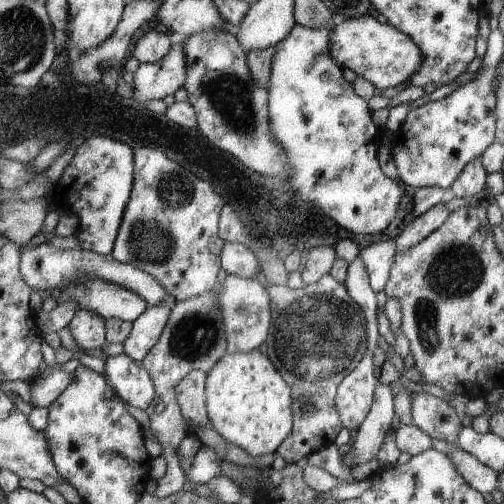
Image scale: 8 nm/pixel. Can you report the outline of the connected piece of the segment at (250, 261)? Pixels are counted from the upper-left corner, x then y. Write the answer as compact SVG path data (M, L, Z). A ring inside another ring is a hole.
M225 243L224 252L221 254L221 265L228 275L238 275L243 279L256 279L256 274L261 271L255 254L241 243Z

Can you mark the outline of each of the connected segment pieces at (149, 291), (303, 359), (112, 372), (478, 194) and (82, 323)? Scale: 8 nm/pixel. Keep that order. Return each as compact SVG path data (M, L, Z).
M46 242L39 246L22 245L20 269L25 281L29 282L29 285L34 287L35 291L39 290L42 293L49 292L53 288L61 290L62 287L70 283L78 284L80 281L84 281L86 277L92 277L134 291L148 303L149 307L155 307L165 301L167 295L165 287L146 271L133 267L131 264L118 262L112 254L99 255L86 249L80 249L79 251L60 250Z
M330 274L321 276L314 284L301 289L288 286L268 285L273 307L273 324L270 342L266 341L266 356L292 391L293 427L288 437L276 450L290 463L316 452L323 446L334 443L334 438L342 430L341 415L337 411L336 396L340 384L356 369L366 354L366 318L361 307L353 301L348 288Z
M121 353L107 357L104 370L110 386L113 386L130 406L146 411L155 394L155 384L141 362Z
M475 158L464 167L460 176L458 176L452 186L450 186L449 196L469 198L472 201L481 199L488 173L489 172L484 170L481 158Z
M78 309L74 318L68 323L68 327L82 353L86 350L102 349L108 342L105 338L108 320L103 319L99 314Z

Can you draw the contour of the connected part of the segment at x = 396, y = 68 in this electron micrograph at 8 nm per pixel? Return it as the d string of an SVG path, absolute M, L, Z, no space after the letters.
M369 14L338 20L330 34L329 54L334 62L350 68L382 91L408 81L424 62L422 50L409 35L388 23L378 24Z

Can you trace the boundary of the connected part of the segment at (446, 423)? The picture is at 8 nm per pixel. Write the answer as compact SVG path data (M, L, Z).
M418 393L411 408L412 424L417 426L422 432L428 434L429 437L438 440L446 440L450 444L455 445L458 433L463 429L461 415L458 414L444 399L435 397L428 393Z

